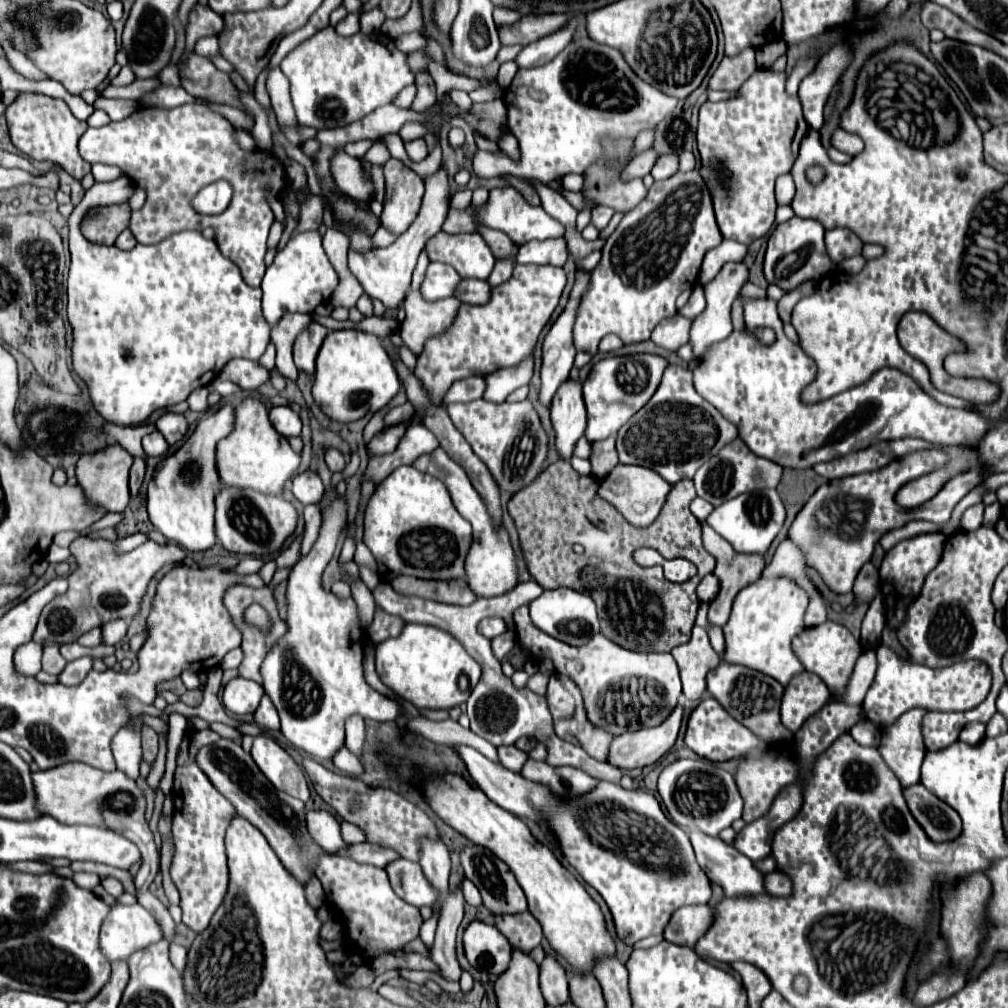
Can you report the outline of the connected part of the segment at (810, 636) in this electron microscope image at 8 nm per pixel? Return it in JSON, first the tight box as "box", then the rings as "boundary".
{"box":[792,622,864,696],"boundary":[[[824,622],[824,624],[812,626],[812,628],[804,628],[802,634],[794,636],[792,650],[794,650],[796,658],[804,664],[804,670],[816,672],[826,682],[832,696],[838,694],[838,690],[842,690],[842,686],[846,686],[846,682],[850,680],[850,670],[854,670],[854,662],[864,652],[862,644],[848,632],[848,628],[834,624],[834,622]]]}

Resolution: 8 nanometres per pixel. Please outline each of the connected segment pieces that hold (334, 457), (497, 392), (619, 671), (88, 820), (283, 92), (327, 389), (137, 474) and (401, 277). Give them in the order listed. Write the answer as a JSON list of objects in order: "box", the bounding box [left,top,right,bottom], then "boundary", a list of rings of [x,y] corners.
[{"box":[326,448,346,472],"boundary":[[[330,448],[330,450],[326,452],[326,466],[330,468],[330,472],[342,472],[342,470],[344,470],[346,462],[344,462],[342,454],[340,454],[336,448]]]},{"box":[484,356,534,402],"boundary":[[[532,356],[526,362],[522,362],[522,366],[512,366],[510,370],[496,370],[494,374],[488,374],[486,376],[488,388],[486,388],[484,400],[504,402],[512,390],[528,384],[532,374],[534,374],[534,358]]]},{"box":[514,606,682,736],"boundary":[[[520,606],[514,612],[514,622],[516,640],[528,650],[528,660],[534,664],[538,664],[542,658],[552,660],[554,670],[558,674],[566,674],[582,690],[586,716],[590,718],[592,726],[618,736],[624,732],[658,726],[676,708],[682,694],[682,684],[672,654],[632,652],[620,648],[602,634],[596,634],[586,646],[568,646],[538,630],[528,616],[528,606]]]},{"box":[32,762,176,942],"boundary":[[[66,762],[50,770],[40,770],[40,772],[34,772],[32,778],[34,778],[34,788],[36,788],[36,804],[42,814],[50,814],[64,824],[90,824],[90,826],[104,826],[110,830],[120,830],[128,840],[132,840],[140,848],[144,856],[144,864],[134,880],[136,898],[158,920],[158,924],[164,930],[164,938],[172,942],[176,924],[172,916],[168,914],[166,906],[160,904],[160,900],[148,890],[150,882],[154,880],[160,868],[160,854],[156,850],[152,832],[144,818],[146,796],[138,788],[136,780],[128,778],[122,770],[104,772],[92,766],[86,766],[82,762]]]},{"box":[266,68,298,128],"boundary":[[[274,68],[268,74],[268,82],[266,82],[270,100],[272,100],[272,108],[278,120],[280,128],[298,128],[298,120],[294,114],[294,106],[290,102],[290,84],[288,78],[282,74],[280,68]]]},{"box":[312,330,400,422],"boundary":[[[334,330],[326,336],[318,358],[316,358],[316,372],[314,372],[314,382],[312,382],[312,396],[314,402],[320,406],[320,410],[336,422],[354,422],[366,416],[368,412],[376,412],[384,408],[400,390],[400,380],[394,368],[394,362],[390,360],[388,352],[384,350],[382,342],[378,336],[362,332],[362,330]]]},{"box":[130,458,144,496],"boundary":[[[134,458],[132,470],[130,470],[130,496],[136,496],[140,492],[144,480],[144,462],[140,458]]]},{"box":[348,168,450,308],"boundary":[[[442,168],[426,180],[426,194],[424,194],[424,202],[422,202],[422,210],[420,210],[418,218],[410,224],[410,230],[406,230],[406,234],[398,236],[398,240],[392,246],[378,248],[378,250],[368,252],[368,254],[358,254],[358,252],[348,254],[350,270],[358,278],[358,282],[362,284],[364,292],[372,298],[378,298],[386,308],[398,308],[400,306],[400,302],[404,300],[404,296],[410,288],[412,270],[416,266],[416,260],[418,260],[426,240],[442,230],[442,222],[444,222],[446,212],[448,212],[446,202],[450,198],[448,182],[450,182],[450,176]]]}]

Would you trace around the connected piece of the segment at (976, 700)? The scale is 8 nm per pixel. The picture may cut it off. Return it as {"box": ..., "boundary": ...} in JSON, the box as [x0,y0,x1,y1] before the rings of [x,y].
{"box":[862,646,992,728],"boundary":[[[878,646],[878,670],[876,678],[862,702],[866,718],[872,720],[878,728],[892,724],[900,714],[918,704],[926,704],[926,708],[934,708],[936,712],[966,712],[978,706],[992,686],[992,674],[986,662],[970,660],[970,662],[956,662],[954,666],[946,668],[926,668],[920,664],[910,664],[908,660],[898,658],[890,648]]]}

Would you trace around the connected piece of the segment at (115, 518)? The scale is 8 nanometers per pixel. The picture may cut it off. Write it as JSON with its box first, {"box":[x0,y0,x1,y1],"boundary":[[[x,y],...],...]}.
{"box":[84,514,122,534],"boundary":[[[106,514],[102,520],[98,520],[92,528],[88,528],[84,534],[90,534],[90,532],[94,532],[94,530],[102,530],[102,528],[106,528],[106,526],[118,526],[118,522],[122,520],[122,514]]]}

